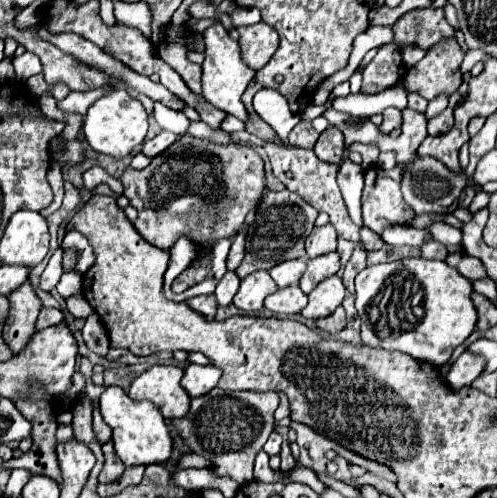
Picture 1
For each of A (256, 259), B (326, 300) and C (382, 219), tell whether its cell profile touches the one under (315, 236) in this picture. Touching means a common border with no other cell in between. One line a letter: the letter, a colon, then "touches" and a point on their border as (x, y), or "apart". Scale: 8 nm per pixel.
A: touches (305, 242)
B: apart
C: apart

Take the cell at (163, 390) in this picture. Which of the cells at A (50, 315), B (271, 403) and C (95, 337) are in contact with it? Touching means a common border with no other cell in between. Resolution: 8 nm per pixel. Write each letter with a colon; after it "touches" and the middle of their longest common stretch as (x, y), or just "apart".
A: apart
B: touches (186, 413)
C: apart

